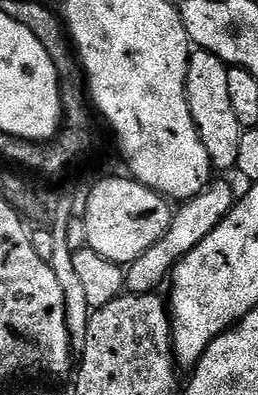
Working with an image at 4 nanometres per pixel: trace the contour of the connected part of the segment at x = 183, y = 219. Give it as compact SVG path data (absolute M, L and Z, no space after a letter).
M217 180L207 184L206 189L193 196L191 200L181 201L173 209L174 217L170 229L158 242L148 246L148 250L144 250L140 258L136 258L128 265L125 269L127 293L154 292L161 284L165 285L174 271L175 264L179 264L189 252L196 250L196 246L200 246L200 242L204 242L204 238L208 238L208 234L212 234L212 230L216 230L216 226L234 209L236 192L234 196L233 190L224 181Z

